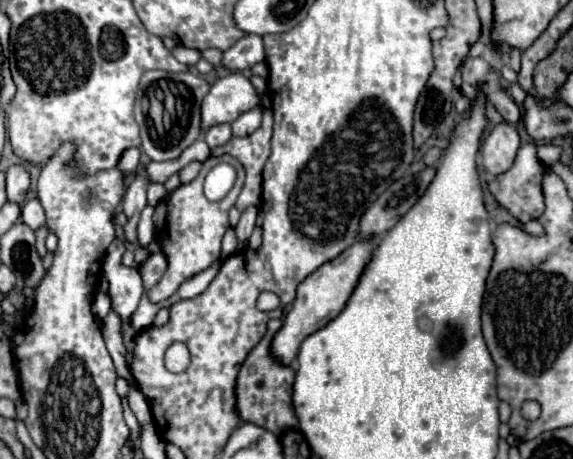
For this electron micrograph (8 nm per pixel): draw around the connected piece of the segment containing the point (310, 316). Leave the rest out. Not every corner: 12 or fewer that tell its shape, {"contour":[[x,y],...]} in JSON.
{"contour":[[358,240],[298,286],[270,354],[290,366],[302,340],[342,312],[370,256]]}

